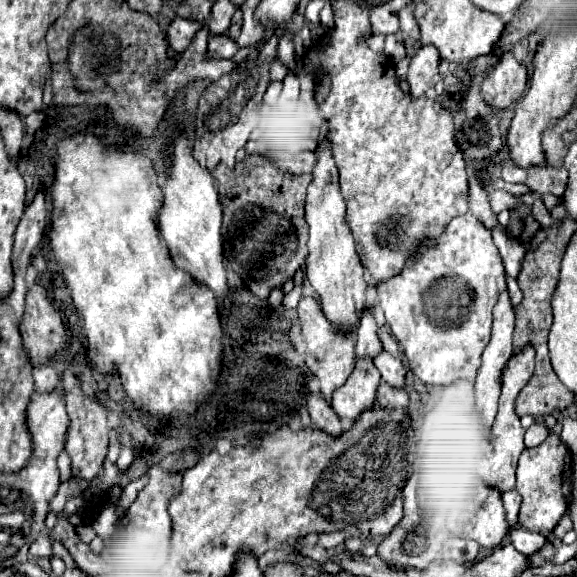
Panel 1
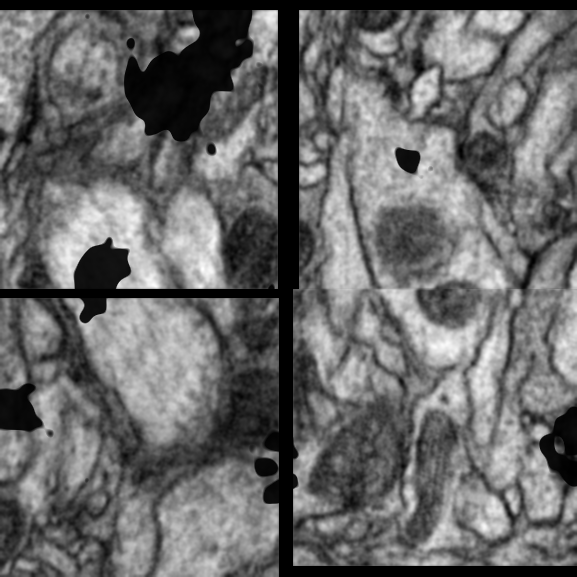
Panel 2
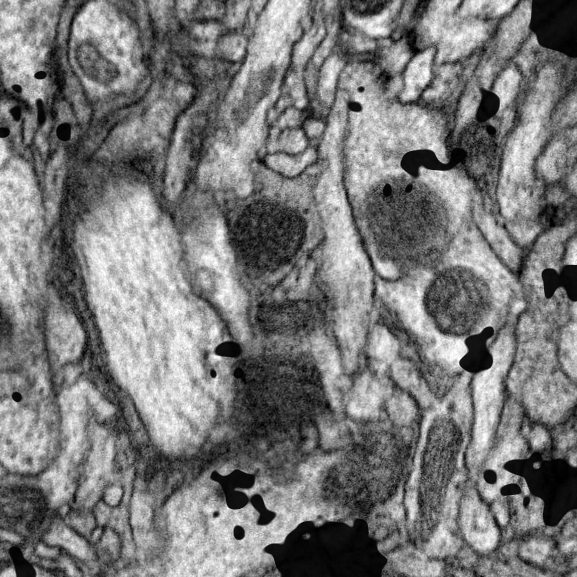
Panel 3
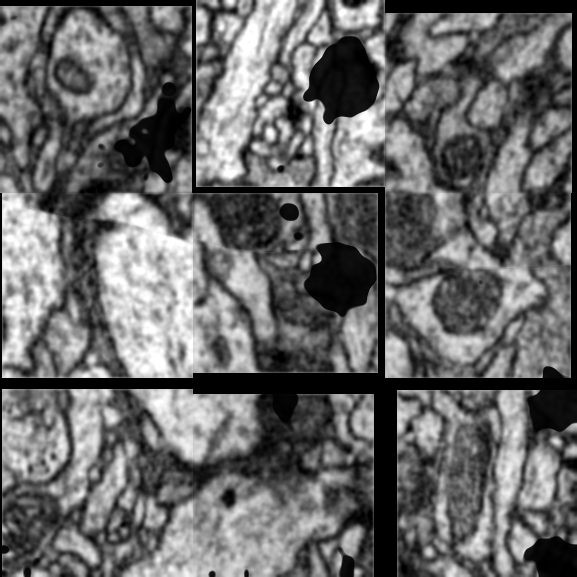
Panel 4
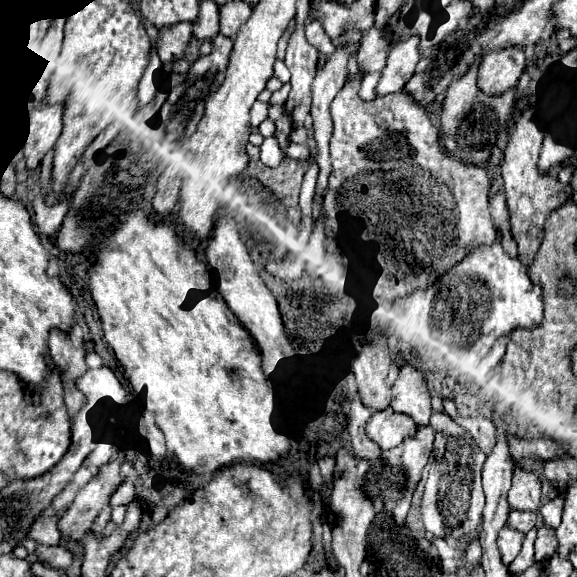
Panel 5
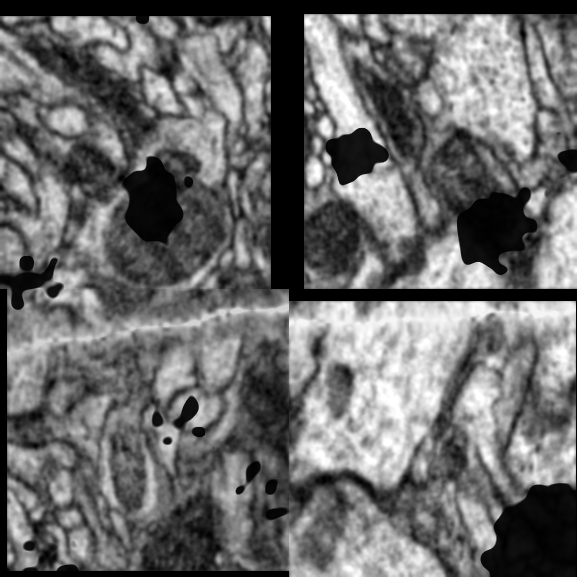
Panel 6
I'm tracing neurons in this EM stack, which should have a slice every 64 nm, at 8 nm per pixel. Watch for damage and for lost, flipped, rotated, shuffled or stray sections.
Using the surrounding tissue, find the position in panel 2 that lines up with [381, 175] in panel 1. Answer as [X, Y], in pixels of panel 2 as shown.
[390, 187]

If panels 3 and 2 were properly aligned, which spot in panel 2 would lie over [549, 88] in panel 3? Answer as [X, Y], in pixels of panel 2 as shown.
[557, 105]

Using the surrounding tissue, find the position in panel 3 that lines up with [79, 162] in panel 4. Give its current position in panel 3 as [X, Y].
[99, 152]

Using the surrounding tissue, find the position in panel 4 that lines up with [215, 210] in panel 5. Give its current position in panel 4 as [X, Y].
[194, 201]

